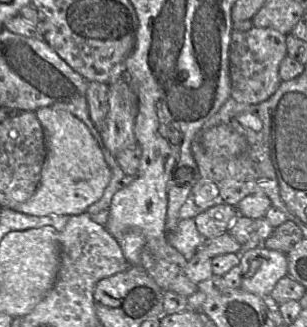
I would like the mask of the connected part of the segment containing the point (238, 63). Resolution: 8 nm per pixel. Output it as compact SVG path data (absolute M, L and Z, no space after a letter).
M252 27L246 32L233 30L229 47L231 98L242 104L267 100L281 82L279 66L286 56L286 35L275 29Z

